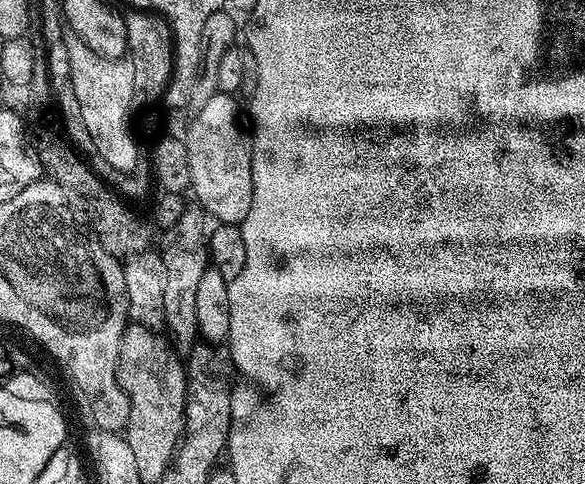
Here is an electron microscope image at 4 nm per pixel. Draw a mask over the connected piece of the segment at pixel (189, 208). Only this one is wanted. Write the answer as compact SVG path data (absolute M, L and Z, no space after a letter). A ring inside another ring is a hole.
M188 203L177 224L164 231L163 240L159 245L165 266L165 291L161 314L165 316L165 322L178 345L189 343L192 345L198 337L196 293L204 272L209 269L210 261L210 235L207 222L209 223L209 220L205 209L199 203Z

